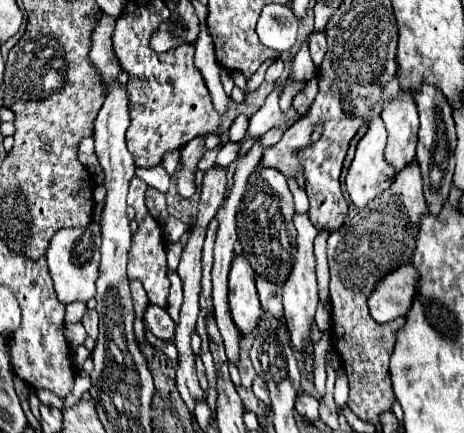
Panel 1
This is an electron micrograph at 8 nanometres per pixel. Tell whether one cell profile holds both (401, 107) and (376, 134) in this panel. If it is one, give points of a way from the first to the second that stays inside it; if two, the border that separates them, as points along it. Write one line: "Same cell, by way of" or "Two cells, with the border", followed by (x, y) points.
Two cells, with the border (381, 116), (388, 133), (386, 149), (384, 150), (385, 161), (393, 167), (396, 174)

